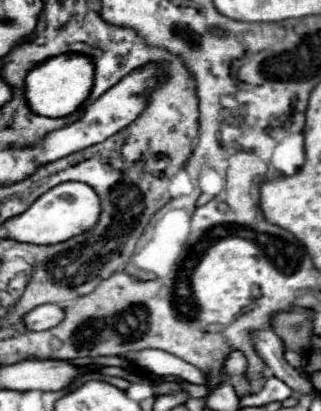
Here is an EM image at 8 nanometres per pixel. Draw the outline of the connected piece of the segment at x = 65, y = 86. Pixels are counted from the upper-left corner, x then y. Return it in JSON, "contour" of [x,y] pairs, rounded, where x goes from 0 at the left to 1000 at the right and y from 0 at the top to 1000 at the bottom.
{"contour":[[[240,129],[153,139],[97,163],[78,182],[84,260],[134,285],[221,280],[277,236],[283,212],[290,212],[290,153],[277,139]]]}

